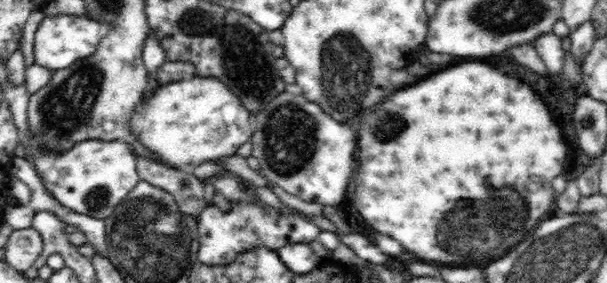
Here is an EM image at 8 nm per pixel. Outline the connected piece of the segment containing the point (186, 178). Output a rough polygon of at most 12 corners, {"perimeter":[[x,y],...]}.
{"perimeter":[[135,153],[140,181],[168,191],[180,211],[206,208],[204,183]]}

